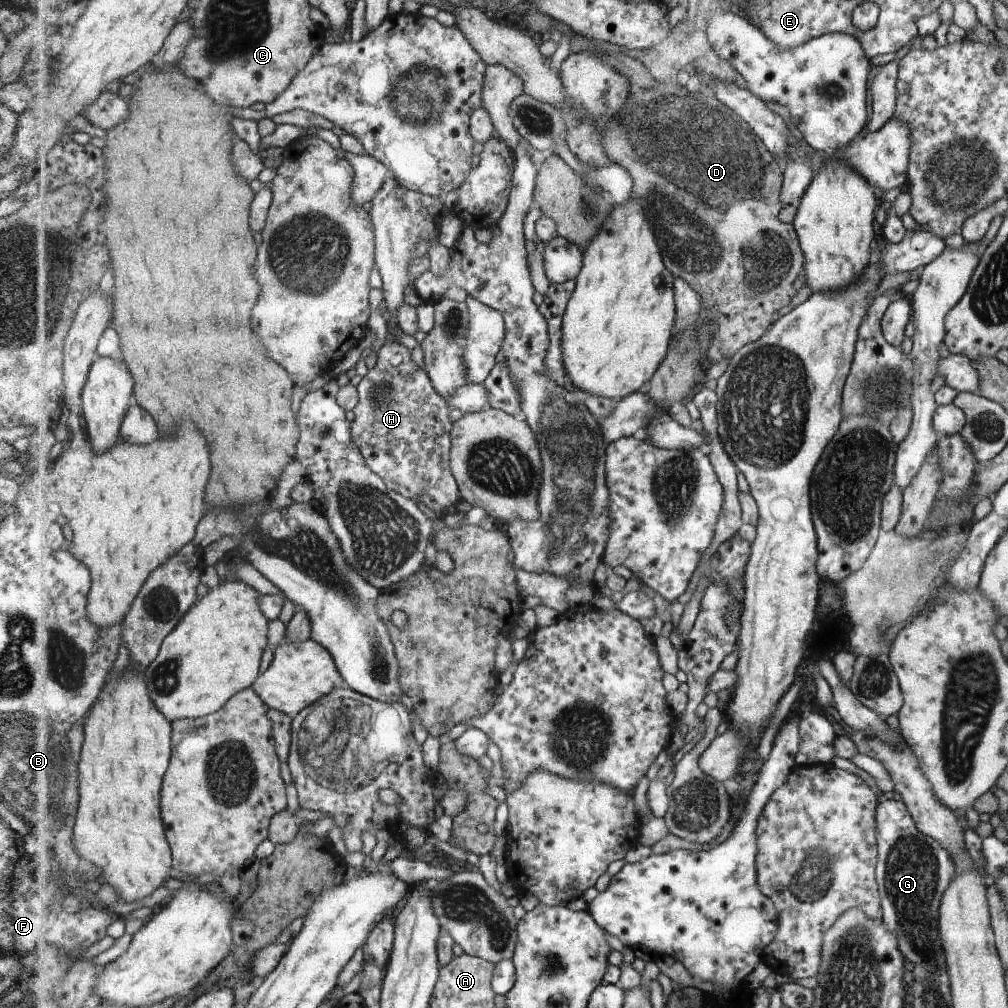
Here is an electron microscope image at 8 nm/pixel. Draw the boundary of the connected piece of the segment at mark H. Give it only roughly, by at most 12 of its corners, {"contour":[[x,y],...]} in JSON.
{"contour":[[395,337],[357,388],[352,438],[389,490],[461,496],[451,408]]}

